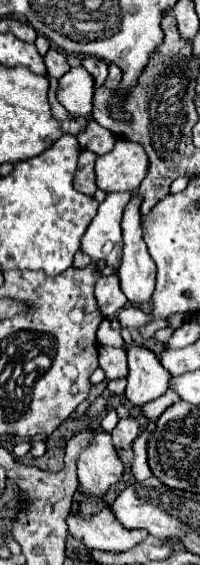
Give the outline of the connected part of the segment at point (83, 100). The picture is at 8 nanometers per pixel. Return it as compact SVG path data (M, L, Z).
M71 67L61 79L57 89L59 103L73 115L91 117L91 101L93 101L93 77L83 67Z

